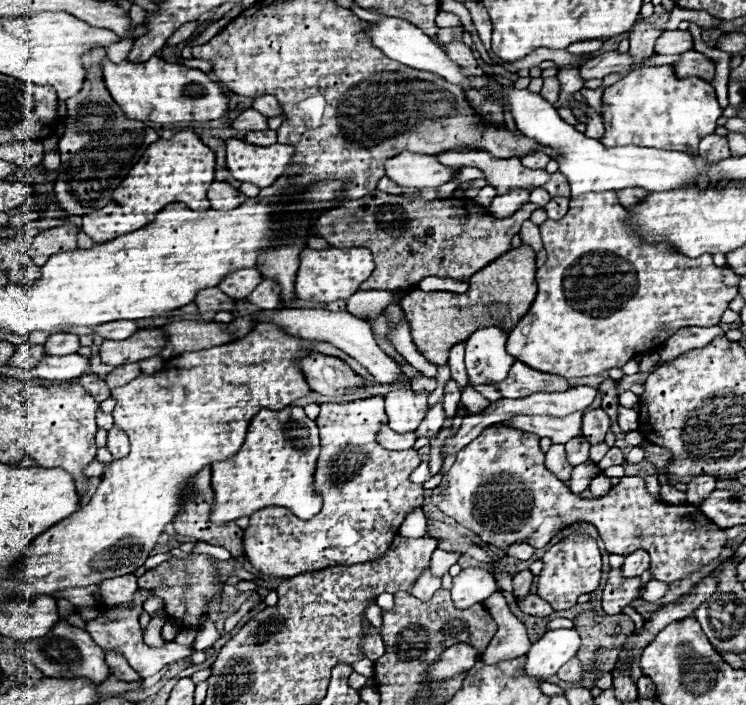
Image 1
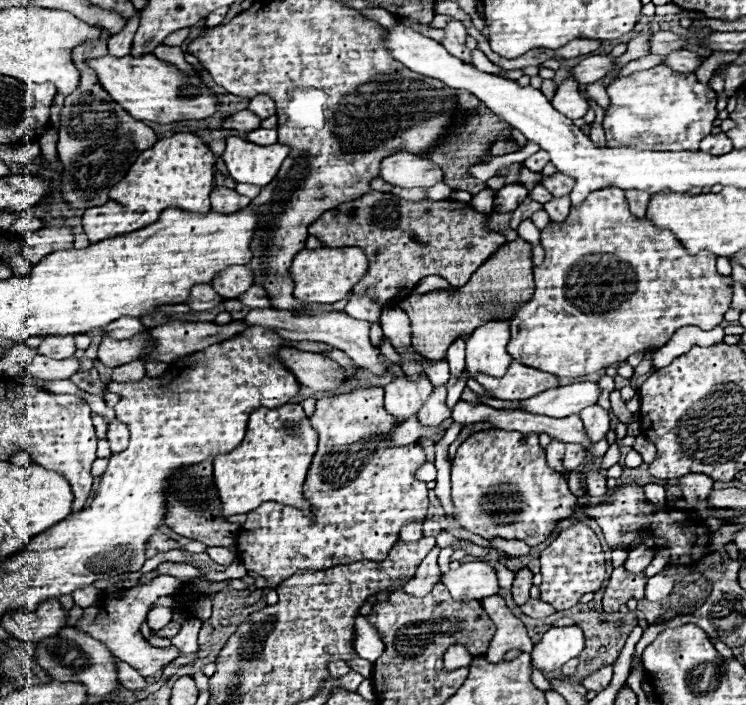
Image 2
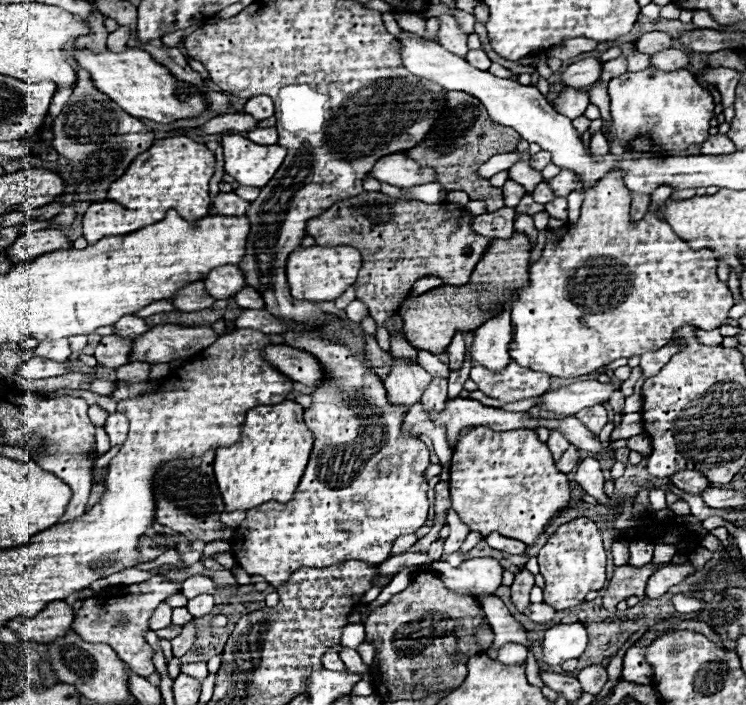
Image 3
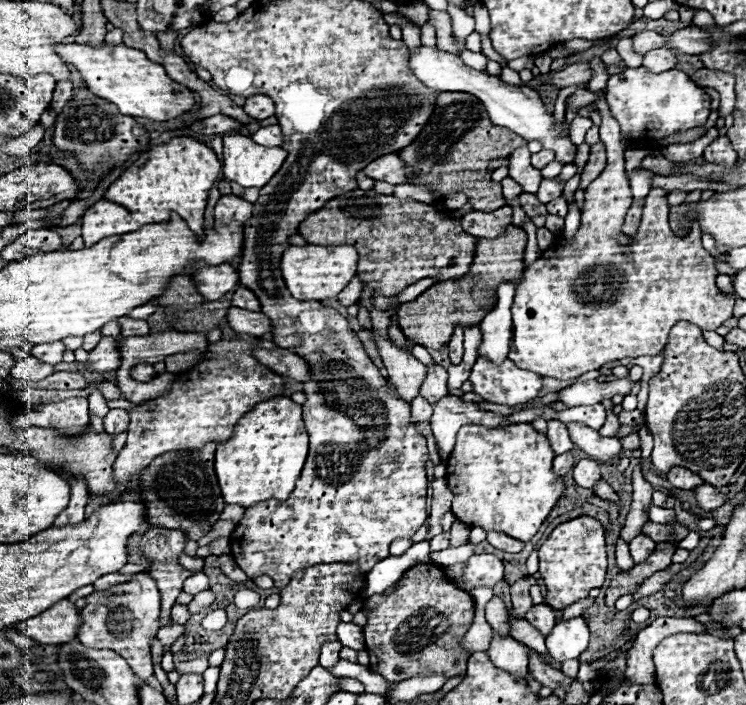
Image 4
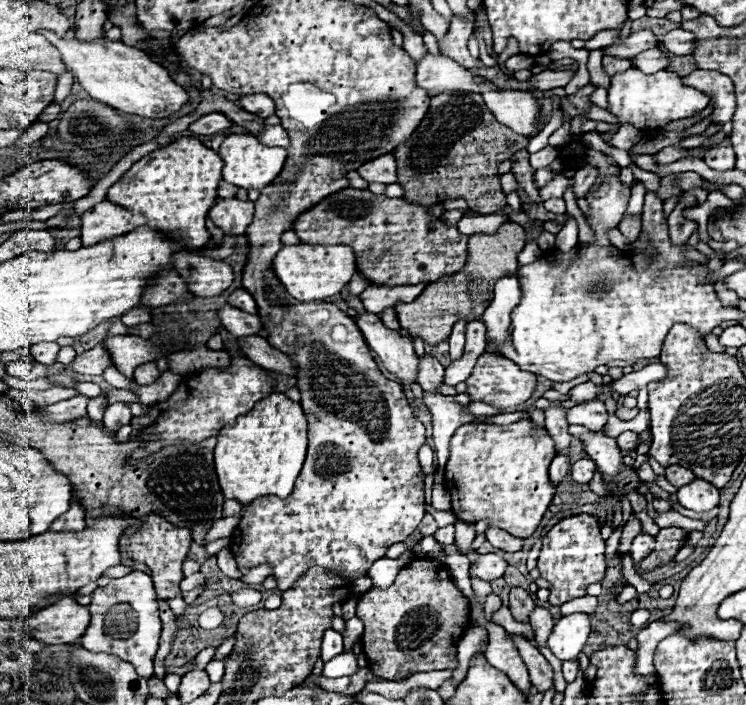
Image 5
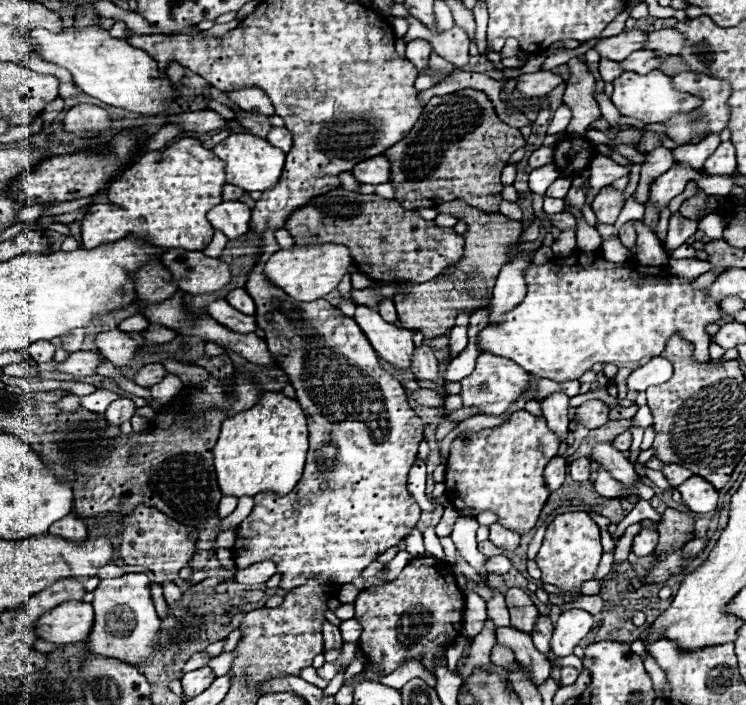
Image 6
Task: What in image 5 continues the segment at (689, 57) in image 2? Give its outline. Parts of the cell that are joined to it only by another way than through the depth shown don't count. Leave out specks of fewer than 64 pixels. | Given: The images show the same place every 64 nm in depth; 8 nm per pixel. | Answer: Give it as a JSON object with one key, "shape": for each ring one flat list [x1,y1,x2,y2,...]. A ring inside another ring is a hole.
{"shape":[[652,48,652,50,646,50,646,52,638,54,638,56,634,56,634,60,636,60,634,68,642,70,644,74,654,74,654,72,660,72,660,70,664,70,664,68,670,64,670,60,668,60,666,52,662,52,662,48]]}

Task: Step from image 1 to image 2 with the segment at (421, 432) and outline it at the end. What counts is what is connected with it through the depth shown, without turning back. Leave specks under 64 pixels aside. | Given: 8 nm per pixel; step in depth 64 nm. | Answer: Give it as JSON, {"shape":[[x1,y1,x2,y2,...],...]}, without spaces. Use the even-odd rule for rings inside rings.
{"shape":[[440,386,426,400,418,420,422,426,440,426,446,418,450,418,450,410,446,408,446,388]]}

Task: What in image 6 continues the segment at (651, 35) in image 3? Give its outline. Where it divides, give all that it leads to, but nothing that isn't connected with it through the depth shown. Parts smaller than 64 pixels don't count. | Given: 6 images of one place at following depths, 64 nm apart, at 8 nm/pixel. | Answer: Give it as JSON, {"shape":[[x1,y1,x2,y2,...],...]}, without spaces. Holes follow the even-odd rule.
{"shape":[[630,30,630,32,622,32,618,36,600,40,596,44,596,50,600,52,602,58,610,58,610,60,622,62,632,52,642,50,644,44,646,44,646,32,642,32,642,30]]}

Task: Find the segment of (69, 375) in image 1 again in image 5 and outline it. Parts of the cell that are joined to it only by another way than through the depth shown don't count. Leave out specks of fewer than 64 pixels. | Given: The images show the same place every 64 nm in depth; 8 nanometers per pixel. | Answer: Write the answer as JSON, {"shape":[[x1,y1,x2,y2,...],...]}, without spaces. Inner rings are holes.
{"shape":[[24,356,16,362,10,362,6,366,6,374,20,380,38,380,38,378,46,378,48,368,44,364,38,364,36,360,30,360,30,356]]}

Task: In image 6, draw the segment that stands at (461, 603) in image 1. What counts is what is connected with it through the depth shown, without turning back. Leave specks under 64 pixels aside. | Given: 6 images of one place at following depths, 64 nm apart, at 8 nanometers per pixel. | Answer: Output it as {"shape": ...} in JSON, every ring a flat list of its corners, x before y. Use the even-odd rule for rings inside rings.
{"shape":[[490,556,486,560,486,564,484,564,484,570,488,574,500,574,500,576,506,574,510,568,512,568,512,564,510,564,510,560,506,556]]}

